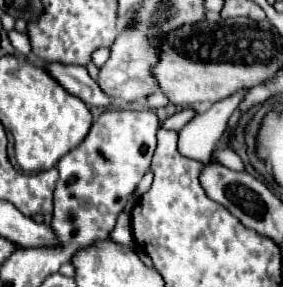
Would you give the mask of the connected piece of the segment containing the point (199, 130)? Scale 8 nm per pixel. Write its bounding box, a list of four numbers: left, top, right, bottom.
[179,90,247,164]

